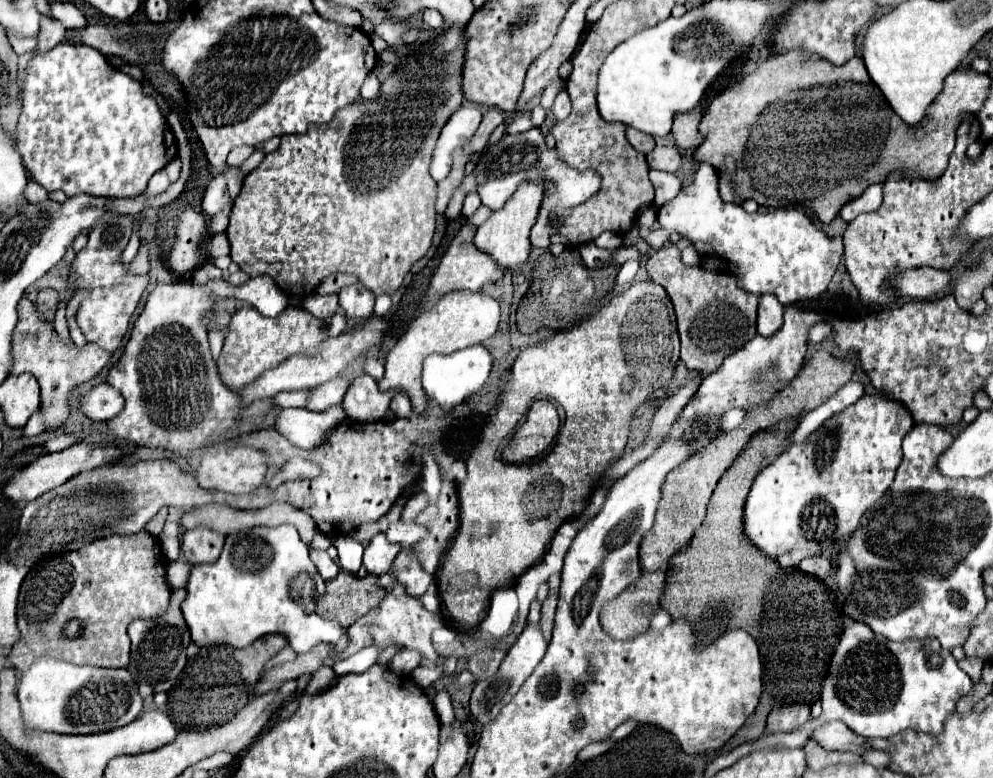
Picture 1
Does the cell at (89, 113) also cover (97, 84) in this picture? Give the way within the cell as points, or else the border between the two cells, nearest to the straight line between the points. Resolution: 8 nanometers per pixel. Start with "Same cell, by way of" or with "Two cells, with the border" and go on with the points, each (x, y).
Same cell, by way of (92, 107)

